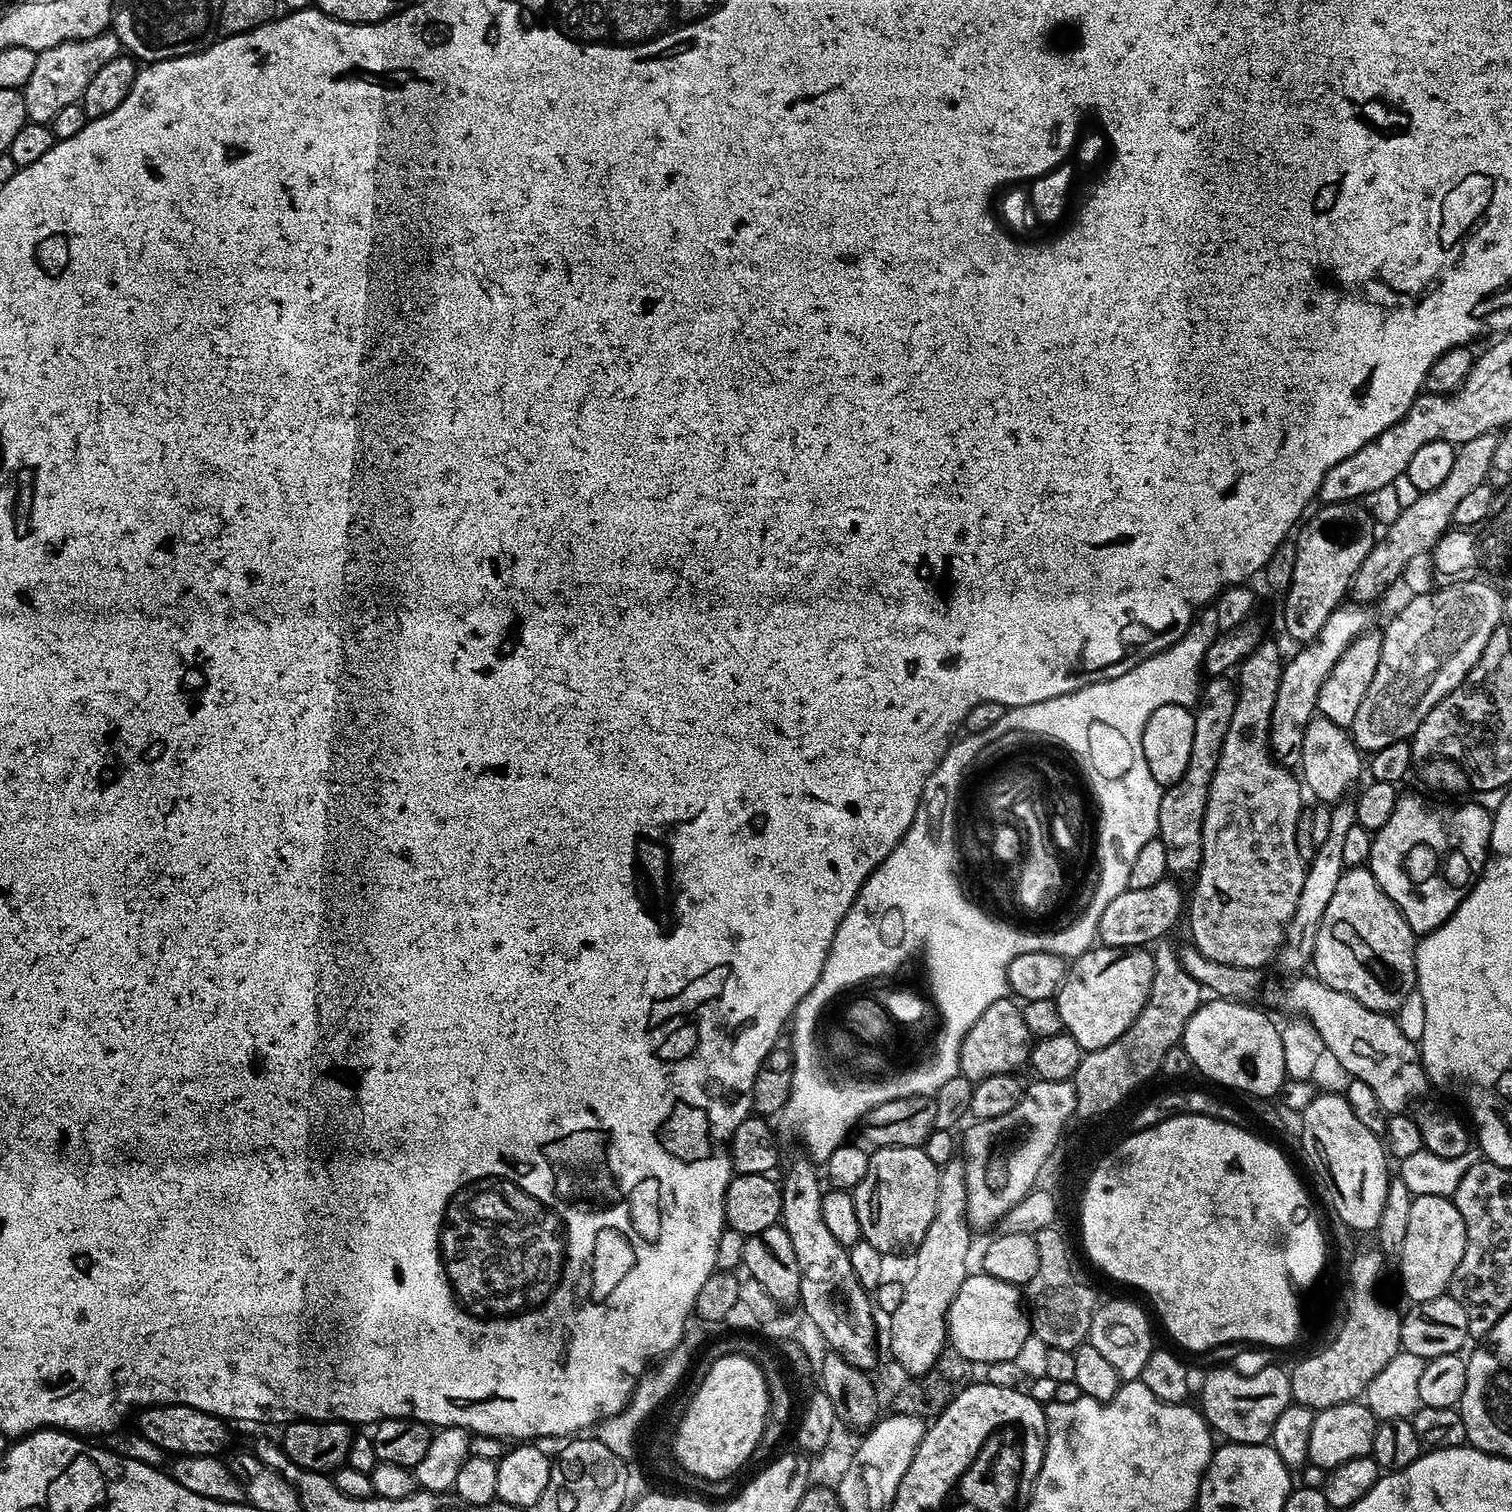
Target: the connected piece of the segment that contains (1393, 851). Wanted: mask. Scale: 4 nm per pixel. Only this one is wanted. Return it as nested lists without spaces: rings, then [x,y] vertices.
[[[1397,795],[1396,805],[1386,821],[1372,837],[1372,849],[1367,867],[1374,874],[1378,886],[1400,908],[1406,922],[1417,934],[1433,932],[1441,928],[1463,902],[1469,888],[1476,883],[1477,876],[1484,870],[1492,843],[1493,813],[1475,802],[1460,804],[1457,808],[1443,808],[1424,796]]]

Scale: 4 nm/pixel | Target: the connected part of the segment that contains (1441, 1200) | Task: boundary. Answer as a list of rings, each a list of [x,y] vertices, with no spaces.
[[[1413,1196],[1410,1223],[1406,1225],[1406,1242],[1398,1257],[1400,1280],[1409,1301],[1421,1304],[1448,1292],[1458,1262],[1466,1250],[1466,1222],[1458,1214],[1455,1199],[1446,1196]]]

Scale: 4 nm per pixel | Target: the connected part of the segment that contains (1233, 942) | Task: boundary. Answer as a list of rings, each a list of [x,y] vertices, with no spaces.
[[[1218,762],[1202,822],[1202,858],[1200,870],[1194,876],[1196,889],[1192,896],[1190,892],[1186,904],[1191,943],[1214,962],[1260,970],[1263,964],[1277,959],[1280,945],[1285,943],[1286,929],[1298,906],[1306,871],[1302,844],[1299,839],[1296,841],[1302,784],[1288,772],[1291,771],[1280,764],[1252,772],[1252,768],[1236,768],[1236,764],[1224,768]]]

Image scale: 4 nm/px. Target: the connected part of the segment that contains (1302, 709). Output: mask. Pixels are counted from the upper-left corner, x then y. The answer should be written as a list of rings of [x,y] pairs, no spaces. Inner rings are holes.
[[[1345,602],[1340,607],[1334,609],[1330,618],[1326,618],[1326,626],[1322,626],[1320,633],[1315,640],[1303,645],[1290,659],[1283,665],[1281,680],[1278,684],[1277,697],[1274,698],[1272,716],[1313,716],[1317,715],[1316,703],[1318,702],[1318,692],[1322,690],[1322,684],[1334,670],[1338,658],[1354,642],[1361,632],[1369,631],[1368,608],[1356,602]]]

